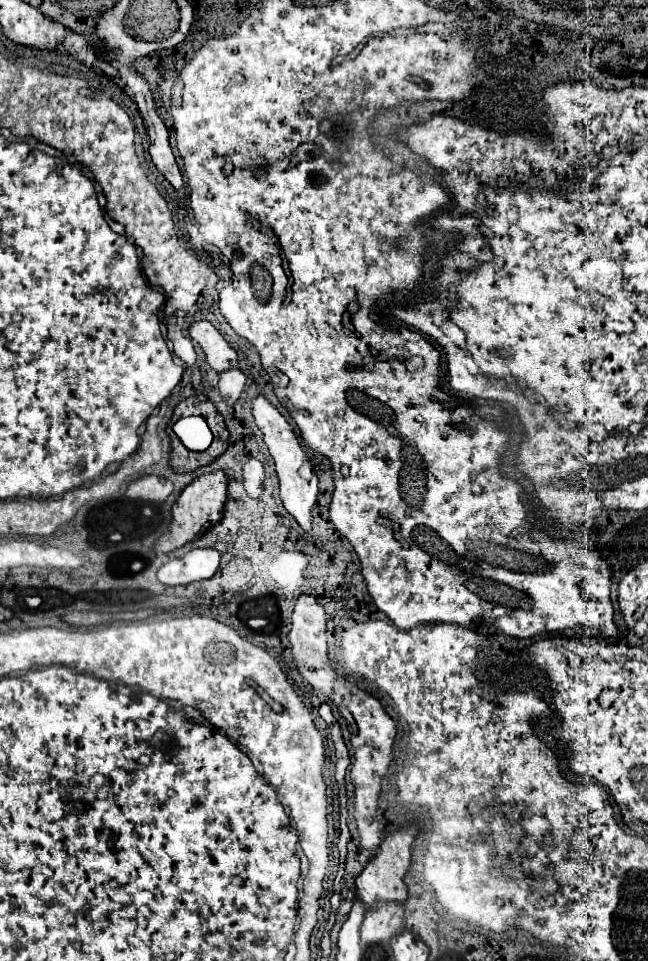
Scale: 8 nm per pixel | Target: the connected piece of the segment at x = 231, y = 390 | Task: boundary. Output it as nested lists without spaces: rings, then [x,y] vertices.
[[[226,370],[224,374],[220,374],[220,396],[226,400],[226,404],[236,404],[244,386],[246,376],[240,370]]]

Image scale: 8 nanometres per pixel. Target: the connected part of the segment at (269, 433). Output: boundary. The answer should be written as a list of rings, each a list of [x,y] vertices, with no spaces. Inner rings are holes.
[[[258,396],[252,402],[252,408],[254,408],[252,410],[254,422],[260,428],[260,432],[264,434],[264,442],[276,464],[276,474],[280,478],[280,498],[284,502],[284,508],[296,518],[296,522],[302,526],[302,530],[310,532],[312,530],[312,506],[316,504],[316,496],[318,496],[318,478],[312,470],[312,464],[310,464],[306,452],[302,450],[288,420],[264,396]]]

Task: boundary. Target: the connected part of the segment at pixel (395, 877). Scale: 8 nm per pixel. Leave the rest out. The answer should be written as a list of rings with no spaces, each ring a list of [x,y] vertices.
[[[402,828],[398,832],[388,834],[376,856],[368,862],[368,866],[364,868],[364,872],[356,878],[356,898],[366,906],[372,908],[374,904],[380,902],[404,902],[406,900],[406,884],[404,884],[404,874],[410,866],[410,848],[414,842],[416,830],[414,828]]]

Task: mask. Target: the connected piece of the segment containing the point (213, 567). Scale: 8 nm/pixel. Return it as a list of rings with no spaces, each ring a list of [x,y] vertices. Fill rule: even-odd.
[[[210,548],[190,550],[182,558],[166,562],[158,570],[158,580],[166,586],[208,580],[218,570],[218,564],[220,564],[220,554],[216,550],[210,550]]]

